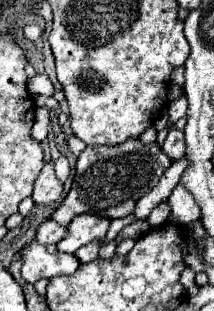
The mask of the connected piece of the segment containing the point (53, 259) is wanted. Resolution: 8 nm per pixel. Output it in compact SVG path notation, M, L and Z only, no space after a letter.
M36 240L26 244L22 250L22 278L30 284L40 278L70 276L80 266L80 260L74 254L64 254L56 246L42 246Z

